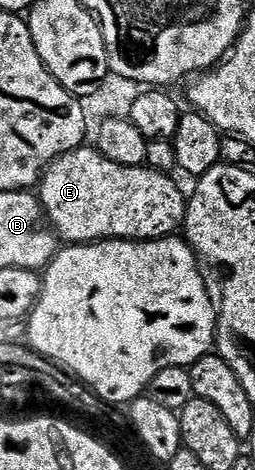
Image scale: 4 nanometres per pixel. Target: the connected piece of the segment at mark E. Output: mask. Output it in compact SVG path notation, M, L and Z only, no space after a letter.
M83 146L65 152L46 169L40 181L40 199L55 233L70 244L93 244L99 240L161 240L175 235L186 223L188 196L178 189L172 177L165 172L155 172L149 166L133 168L118 164L97 147Z

